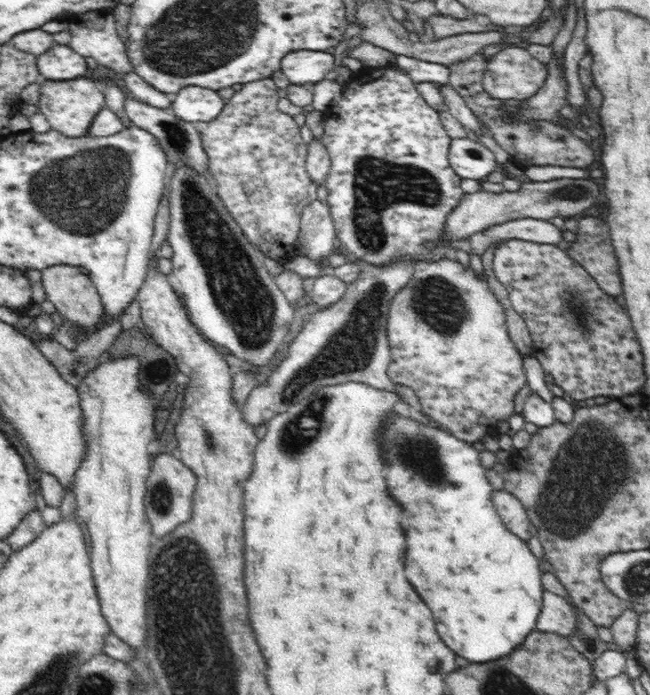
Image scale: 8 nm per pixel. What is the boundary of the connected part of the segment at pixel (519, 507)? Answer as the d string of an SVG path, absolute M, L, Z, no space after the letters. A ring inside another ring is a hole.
M493 489L491 497L494 508L502 522L516 536L526 542L531 538L530 519L520 499L512 493L508 493L506 489Z

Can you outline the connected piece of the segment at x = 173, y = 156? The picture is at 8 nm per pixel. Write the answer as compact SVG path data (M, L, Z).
M125 98L125 112L133 124L138 128L148 130L150 134L157 138L158 144L162 147L171 167L189 166L196 172L209 172L208 157L202 146L200 131L194 126L194 123L183 121L176 117L172 109L162 109L150 106L149 104Z

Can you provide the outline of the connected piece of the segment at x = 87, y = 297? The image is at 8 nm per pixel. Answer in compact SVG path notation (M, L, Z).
M54 265L45 268L42 272L42 283L46 290L48 301L56 307L56 313L62 319L68 318L70 322L73 322L74 329L78 327L80 328L79 330L95 332L97 322L100 323L102 316L105 315L104 306L102 305L102 299L100 299L98 290L90 281L90 278L80 272L79 267Z

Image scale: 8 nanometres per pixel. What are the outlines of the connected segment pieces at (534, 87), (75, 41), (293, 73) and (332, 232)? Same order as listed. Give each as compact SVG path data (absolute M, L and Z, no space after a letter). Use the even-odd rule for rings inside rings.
M524 45L504 48L489 58L483 73L484 91L498 100L526 100L533 97L546 82L547 66L536 60Z
M90 11L81 19L69 20L68 32L72 36L68 45L83 57L90 57L115 73L134 72L110 11Z
M331 50L292 51L282 57L281 71L291 84L303 85L306 82L316 84L324 80L328 72L334 70L334 55Z
M319 200L312 201L301 212L300 232L297 238L298 254L307 256L310 261L324 263L326 256L336 247L336 229L334 229L333 220L329 208Z

